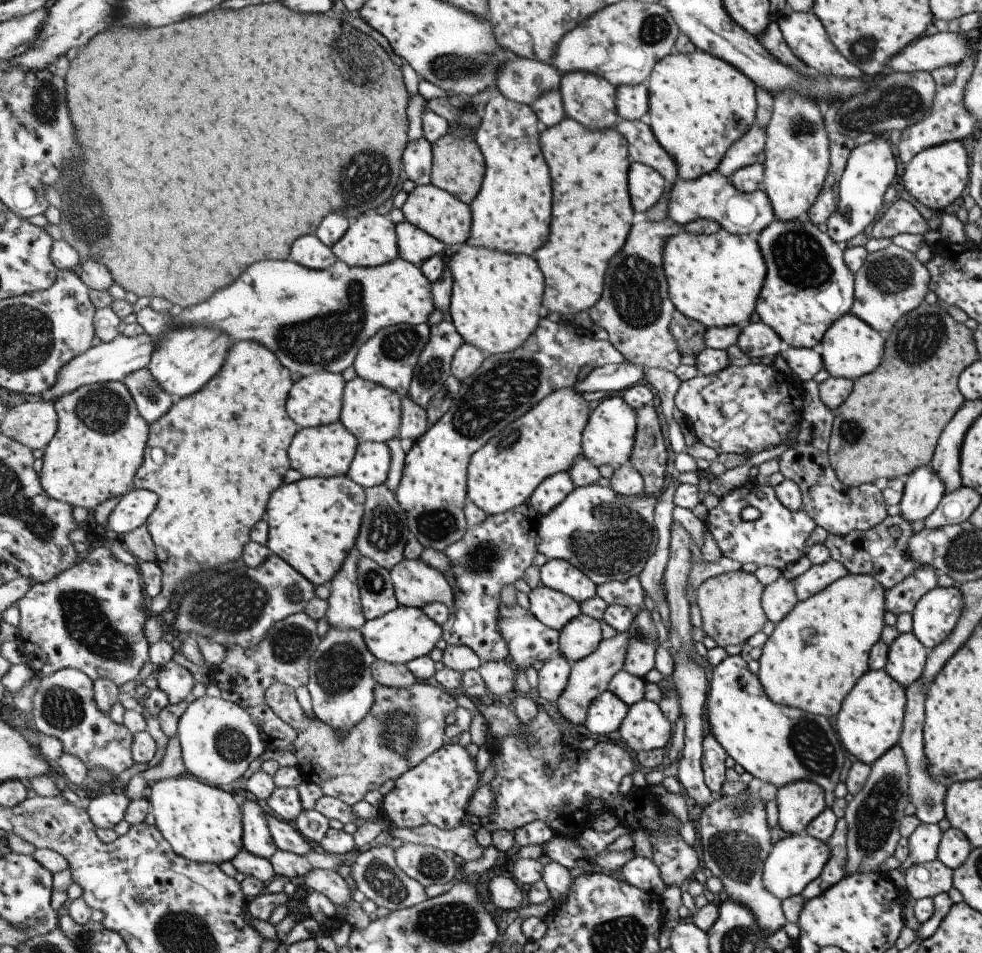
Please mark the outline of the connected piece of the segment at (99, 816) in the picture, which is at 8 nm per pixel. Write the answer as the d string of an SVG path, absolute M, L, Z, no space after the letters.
M110 790L96 794L86 811L98 829L112 829L124 820L131 801L125 793Z

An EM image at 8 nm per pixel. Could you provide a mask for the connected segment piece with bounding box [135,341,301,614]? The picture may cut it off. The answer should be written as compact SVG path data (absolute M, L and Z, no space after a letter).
M239 341L235 342L230 348L228 357L221 372L205 385L199 393L192 394L191 397L176 400L172 409L166 412L159 420L150 423L150 433L148 440L148 448L146 450L144 465L137 471L135 480L135 488L149 489L156 492L160 496L159 504L153 511L153 514L147 519L146 525L152 534L153 540L156 542L156 563L164 572L162 591L151 599L147 605L147 610L153 614L161 614L171 606L173 594L177 590L177 586L205 570L211 570L221 564L227 562L237 562L243 556L243 550L248 542L252 540L252 530L256 528L256 524L262 521L267 512L268 504L272 498L272 494L283 485L285 475L291 470L292 462L290 459L289 449L292 440L300 431L301 427L292 419L292 415L288 413L288 400L295 383L291 380L291 371L280 361L280 358L269 347L263 346L255 341Z

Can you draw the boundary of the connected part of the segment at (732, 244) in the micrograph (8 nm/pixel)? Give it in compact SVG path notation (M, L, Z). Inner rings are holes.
M721 228L715 234L696 235L683 229L666 242L664 272L673 304L685 316L710 329L749 322L766 268L753 235L731 236Z

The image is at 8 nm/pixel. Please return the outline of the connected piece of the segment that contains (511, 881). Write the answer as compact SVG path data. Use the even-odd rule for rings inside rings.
M498 875L487 884L487 894L495 906L517 911L527 903L527 894L520 885L515 878Z

